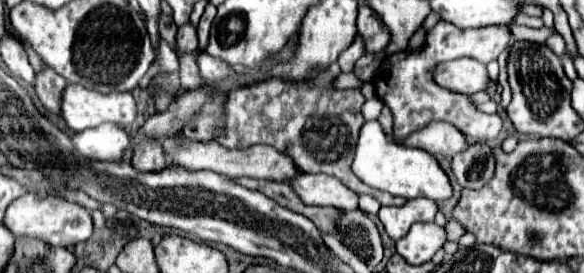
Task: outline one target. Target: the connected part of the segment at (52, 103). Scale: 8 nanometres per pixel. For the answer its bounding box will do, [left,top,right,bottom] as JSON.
[34,69,66,113]

